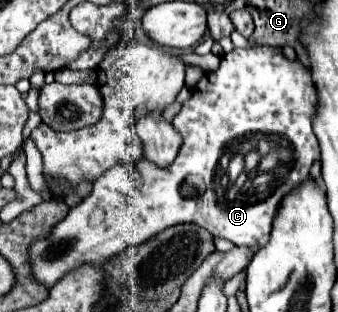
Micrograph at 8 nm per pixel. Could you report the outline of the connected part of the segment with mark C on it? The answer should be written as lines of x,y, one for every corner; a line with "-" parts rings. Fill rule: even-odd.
254,46
254,48
248,48
248,50
234,48
232,52
224,54
224,56
220,58
220,66
218,66
216,70
212,70
212,72
206,72
206,74
200,78
200,82
198,82
198,84
194,86
194,90
192,90
190,100
184,102
180,114
174,118
174,128
176,128
176,132
182,136
182,146
180,146
180,152
178,152
174,164
170,164
168,168
158,168
158,166
154,166
152,162
148,162
146,158
142,158
142,160
136,164
134,170
128,170
126,166
114,166
114,168
110,168
100,180
96,180
96,184
94,184
94,188
92,188
92,194
88,196
86,202
82,202
82,204
78,204
76,208
72,208
72,210
68,212
68,216
52,230
52,234
50,234
48,238
36,240
36,242
32,244
30,262
32,262
32,272
34,272
36,280
40,280
46,288
50,288
50,286
52,286
54,282
58,282
68,270
76,270
78,266
84,266
84,264
96,264
96,262
100,262
100,260
108,260
108,258
112,258
114,254
120,254
122,250
126,250
128,246
138,246
138,244
146,242
148,238
156,236
158,232
162,232
162,230
166,230
166,228
170,228
170,226
176,226
176,224
196,224
196,226
200,226
200,228
206,228
212,236
226,238
226,240
230,240
230,242
234,242
234,244
238,244
238,246
248,246
248,248
252,248
252,250
256,252
260,246
264,246
264,244
268,242
268,236
270,236
270,230
272,230
272,218
274,218
274,214
276,214
276,210
278,210
280,200
282,200
292,188
296,188
300,182
304,182
304,180
308,178
310,166
314,164
314,160
320,158
318,140
316,140
316,136
314,136
314,132
312,132
312,116
314,116
314,112
316,112
316,98
314,98
314,96
316,96
316,90
314,90
314,84
312,84
312,80
310,80
310,72
308,72
300,62
288,62
280,52
274,52
274,48
270,48
270,46
-
256,132
262,132
262,134
276,134
276,136
284,138
284,140
290,144
292,160
286,162
286,172
276,172
276,176
268,176
268,188
256,188
256,186
254,186
254,174
256,174
256,170
258,170
258,164
250,164
250,154
248,154
248,150
246,150
246,142
248,142
250,134
256,134
-
236,156
242,156
242,158
244,158
244,160
242,160
242,162
244,162
244,168
240,168
240,174
238,174
238,176
232,176
232,174
230,174
230,162
232,162
232,158
236,158

